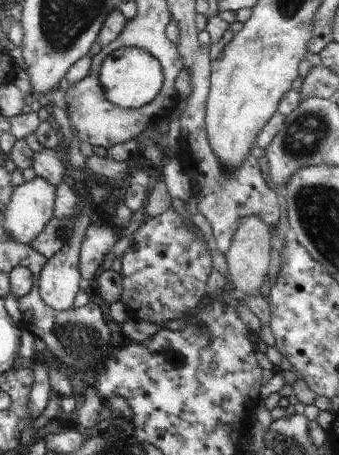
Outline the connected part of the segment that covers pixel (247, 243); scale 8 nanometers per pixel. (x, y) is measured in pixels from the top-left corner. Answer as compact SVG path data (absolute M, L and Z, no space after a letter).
M246 216L236 229L230 248L224 255L227 262L228 274L231 278L231 287L244 293L259 293L259 288L267 278L268 266L270 266L270 250L272 240L270 238L270 226L262 222L260 216Z

